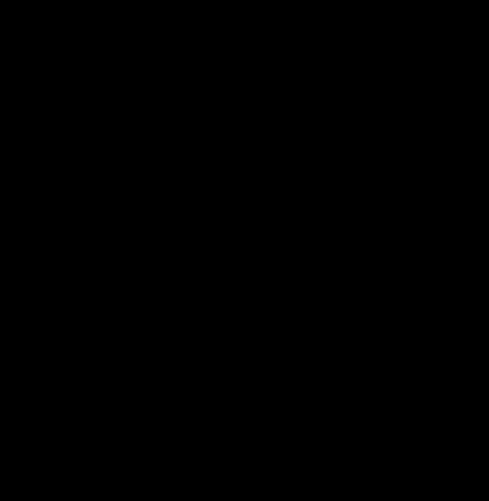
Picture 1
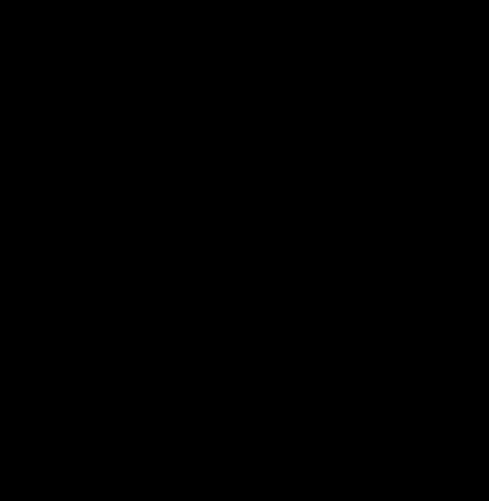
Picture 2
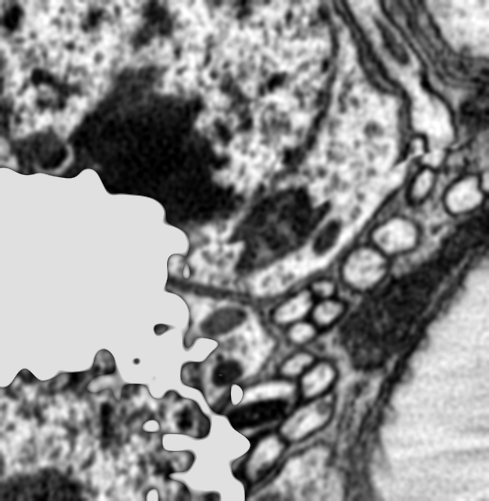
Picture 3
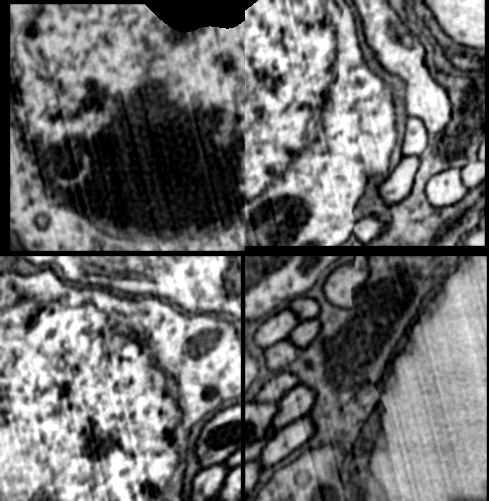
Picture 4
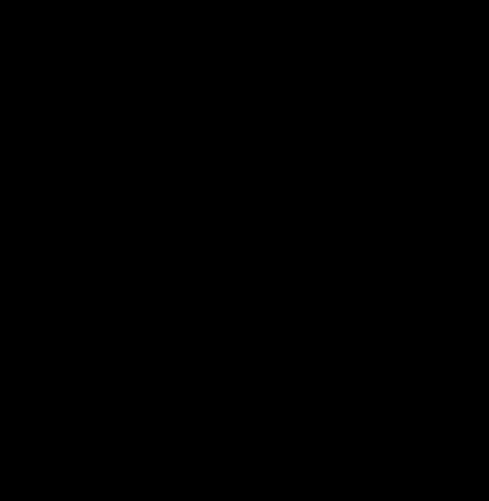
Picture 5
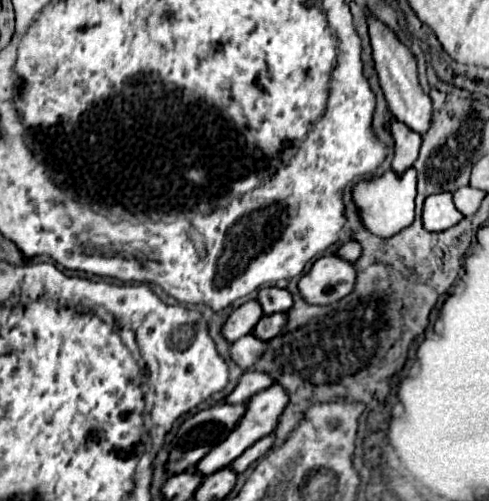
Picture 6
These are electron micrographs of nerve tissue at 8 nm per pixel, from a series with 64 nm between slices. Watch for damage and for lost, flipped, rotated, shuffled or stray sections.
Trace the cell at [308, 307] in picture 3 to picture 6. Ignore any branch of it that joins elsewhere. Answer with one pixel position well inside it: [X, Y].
[243, 321]

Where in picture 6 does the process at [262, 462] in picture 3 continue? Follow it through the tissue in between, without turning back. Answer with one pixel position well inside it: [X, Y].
[218, 487]

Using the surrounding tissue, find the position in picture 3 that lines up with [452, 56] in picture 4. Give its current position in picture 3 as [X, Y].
[449, 73]

